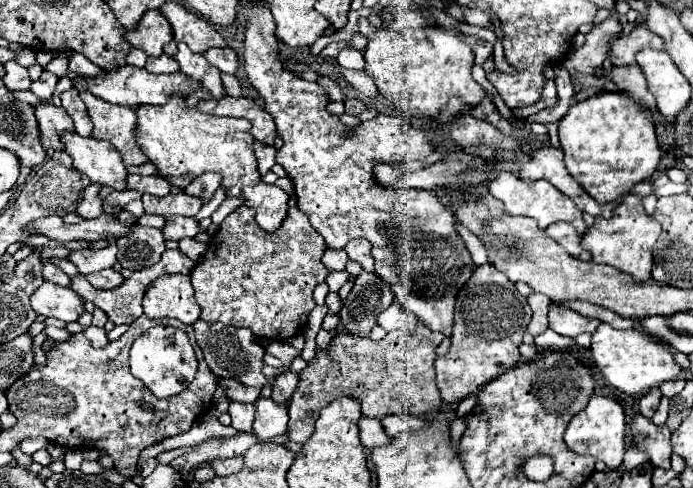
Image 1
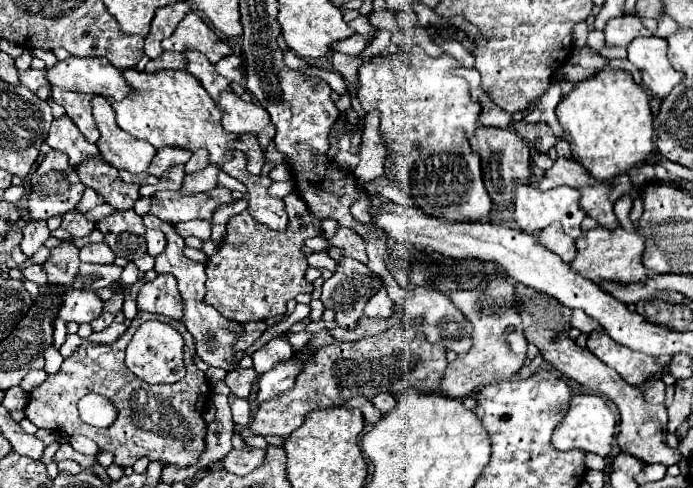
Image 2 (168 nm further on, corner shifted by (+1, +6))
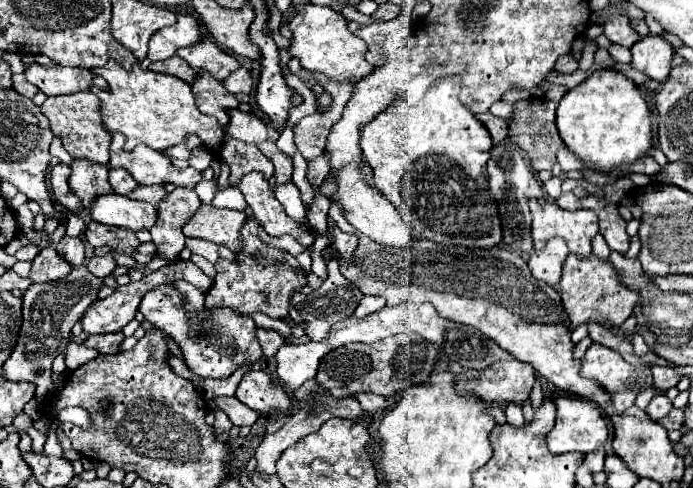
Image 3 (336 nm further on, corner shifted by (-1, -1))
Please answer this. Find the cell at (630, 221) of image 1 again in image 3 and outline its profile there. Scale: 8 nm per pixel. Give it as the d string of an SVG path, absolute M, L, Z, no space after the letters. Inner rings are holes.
M568 254L558 290L562 296L564 310L570 318L570 332L578 324L588 324L588 322L620 326L632 314L632 308L638 302L638 294L634 290L628 290L618 278L620 278L618 272L612 268L608 260L600 262L594 254L590 254L590 258Z

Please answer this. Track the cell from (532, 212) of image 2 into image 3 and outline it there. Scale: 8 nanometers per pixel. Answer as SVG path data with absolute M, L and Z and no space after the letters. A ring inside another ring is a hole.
M530 200L534 216L532 238L534 248L540 250L550 238L564 238L570 252L576 256L592 254L592 238L598 234L598 216L592 210L566 212L554 202Z

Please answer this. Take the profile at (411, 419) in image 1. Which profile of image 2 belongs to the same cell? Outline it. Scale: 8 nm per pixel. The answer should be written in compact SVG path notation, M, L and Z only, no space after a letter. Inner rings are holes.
M382 393L382 395L376 395L376 397L372 399L372 405L374 405L376 409L380 409L380 413L382 413L382 415L386 415L386 413L390 413L390 411L394 409L396 399L394 399L392 395Z

